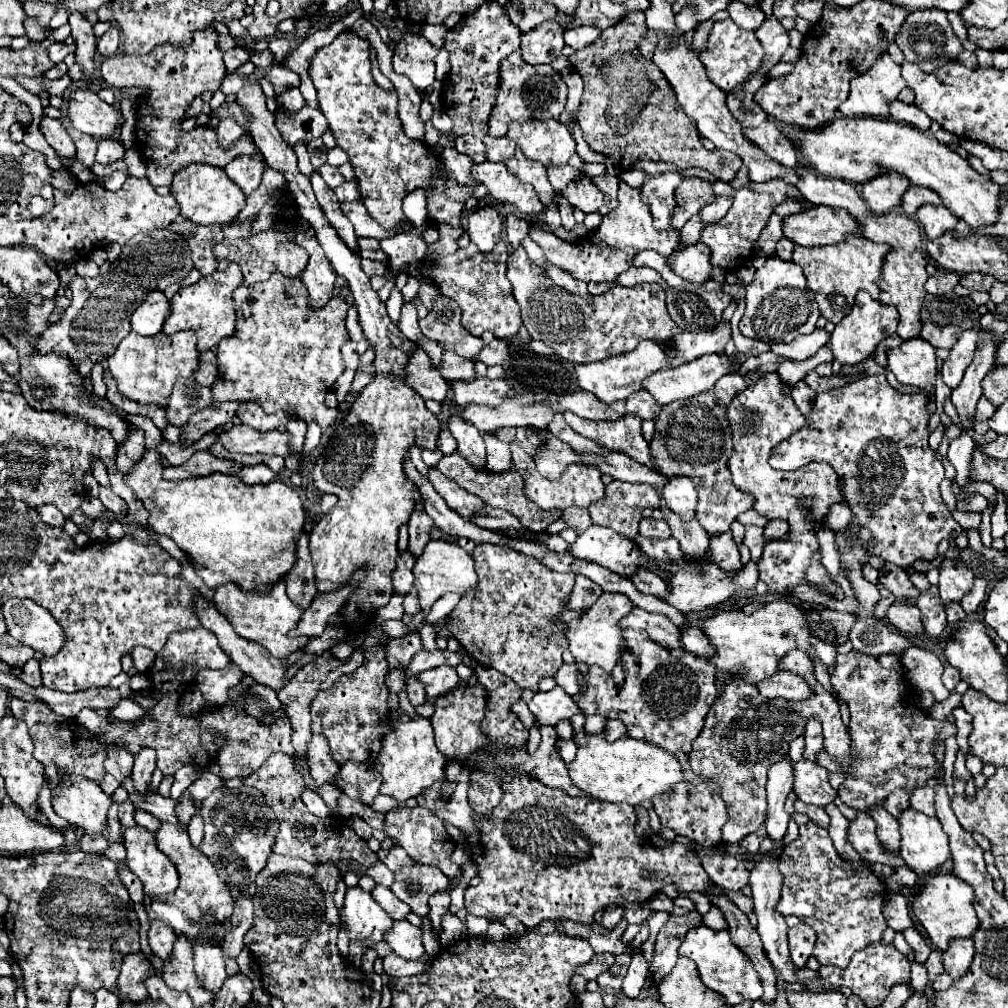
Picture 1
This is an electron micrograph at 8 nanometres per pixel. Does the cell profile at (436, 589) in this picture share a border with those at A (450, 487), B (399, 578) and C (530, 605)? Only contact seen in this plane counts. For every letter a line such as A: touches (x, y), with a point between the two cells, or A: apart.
A: apart
B: touches (412, 571)
C: touches (475, 573)

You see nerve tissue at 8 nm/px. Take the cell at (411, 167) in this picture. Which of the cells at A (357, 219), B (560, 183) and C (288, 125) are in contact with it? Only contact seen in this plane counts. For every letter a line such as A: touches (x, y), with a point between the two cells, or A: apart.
A: touches (374, 217)
B: apart
C: touches (324, 116)

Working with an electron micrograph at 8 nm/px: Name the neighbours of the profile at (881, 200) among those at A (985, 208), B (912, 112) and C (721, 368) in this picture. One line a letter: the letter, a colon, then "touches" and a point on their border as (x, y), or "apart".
A: touches (884, 171)
B: apart
C: apart

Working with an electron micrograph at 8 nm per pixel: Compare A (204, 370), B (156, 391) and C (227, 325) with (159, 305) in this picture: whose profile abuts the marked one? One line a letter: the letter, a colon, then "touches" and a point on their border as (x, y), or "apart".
A: apart
B: touches (144, 335)
C: touches (167, 316)

